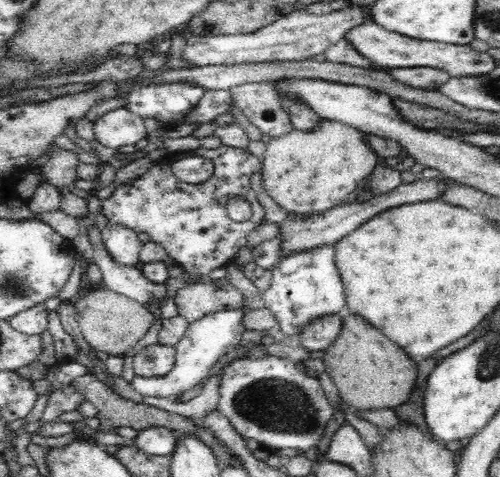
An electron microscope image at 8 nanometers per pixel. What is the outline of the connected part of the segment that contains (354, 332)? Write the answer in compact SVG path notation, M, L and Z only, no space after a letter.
M346 316L338 338L324 350L325 371L330 375L344 403L356 410L394 409L410 398L418 378L417 364L388 340L380 330L360 316Z

